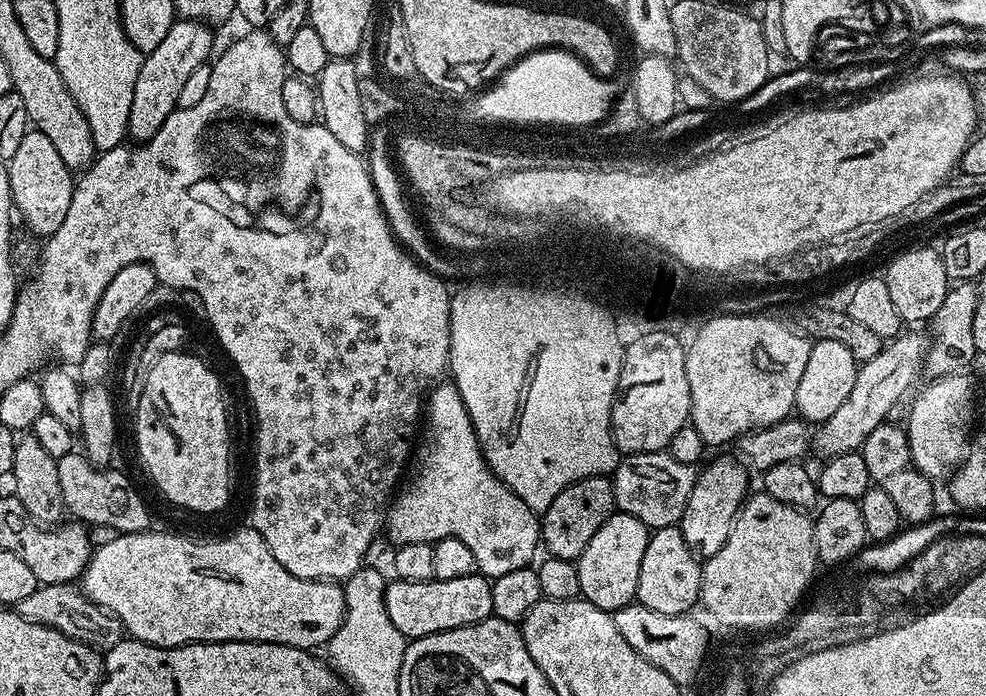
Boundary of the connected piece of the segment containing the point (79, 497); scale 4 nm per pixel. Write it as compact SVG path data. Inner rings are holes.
M72 451L57 460L58 483L62 485L65 509L77 521L96 528L107 528L116 534L147 532L152 520L144 500L132 480L124 472L111 472L111 467L96 467L79 451Z

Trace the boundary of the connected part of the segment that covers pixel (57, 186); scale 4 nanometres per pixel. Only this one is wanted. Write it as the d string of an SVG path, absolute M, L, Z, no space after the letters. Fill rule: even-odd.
M30 130L22 143L18 145L18 151L14 158L7 160L8 181L12 191L12 203L15 211L24 219L24 224L39 238L47 238L62 226L66 218L66 209L70 207L74 172L62 162L58 150L54 150L54 142L46 138L46 134Z

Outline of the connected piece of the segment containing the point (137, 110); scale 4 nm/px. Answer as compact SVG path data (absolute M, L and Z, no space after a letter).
M177 19L170 26L170 34L162 38L153 52L144 56L142 70L138 70L138 82L134 82L134 102L130 102L128 136L134 138L133 141L154 138L154 134L162 130L162 122L166 122L166 118L176 111L182 86L189 80L190 74L194 74L194 70L198 70L198 66L213 55L212 32L209 25L201 24L199 20Z

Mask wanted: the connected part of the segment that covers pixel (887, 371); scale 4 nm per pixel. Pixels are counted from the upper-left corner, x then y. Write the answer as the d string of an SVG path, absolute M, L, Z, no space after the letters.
M920 330L901 331L899 336L885 343L884 349L878 354L878 358L870 358L870 362L860 364L857 367L854 390L850 390L849 396L846 397L846 402L842 402L842 406L838 406L838 410L834 410L834 414L830 414L830 418L826 418L823 424L815 429L814 452L817 452L820 458L857 451L866 442L866 438L870 436L871 431L887 421L890 414L890 406L903 401L908 396L908 387L915 382L916 375L921 375L924 367L924 355L928 352L925 333L923 336L922 333L916 331Z

